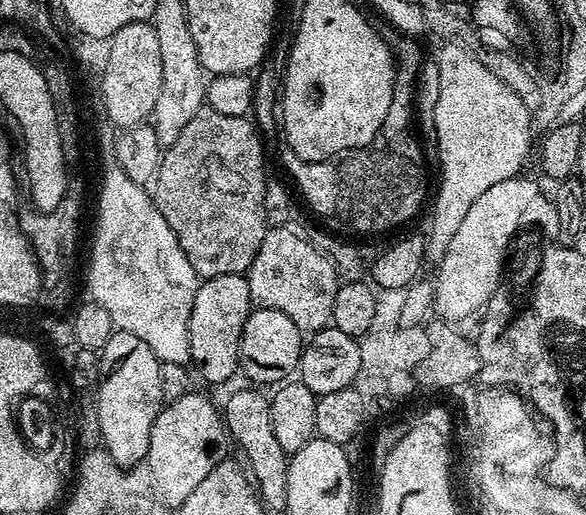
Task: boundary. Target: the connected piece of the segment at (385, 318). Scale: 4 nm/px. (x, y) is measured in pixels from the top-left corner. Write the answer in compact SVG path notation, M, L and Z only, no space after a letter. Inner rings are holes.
M380 288L376 291L374 324L359 340L360 368L353 388L358 394L372 400L375 396L387 394L387 383L393 374L414 372L431 351L431 342L425 327L407 327L399 324L401 310L406 297L403 288Z

